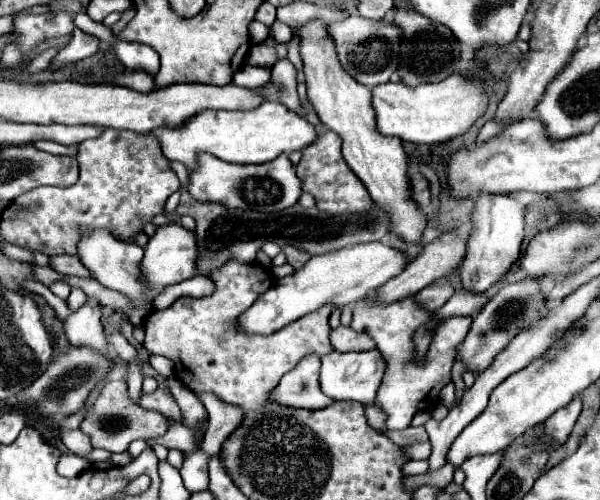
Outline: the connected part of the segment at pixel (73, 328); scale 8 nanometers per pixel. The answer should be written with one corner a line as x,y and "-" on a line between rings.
88,297
88,301
66,319
64,331
72,345
90,345
100,353
106,351
106,337
102,331
102,305
92,297

